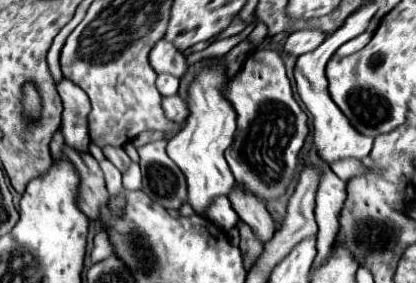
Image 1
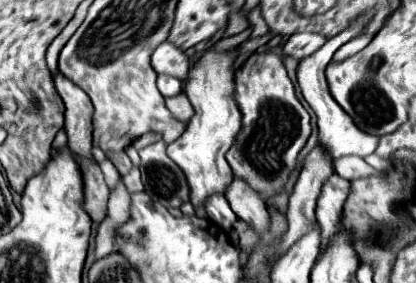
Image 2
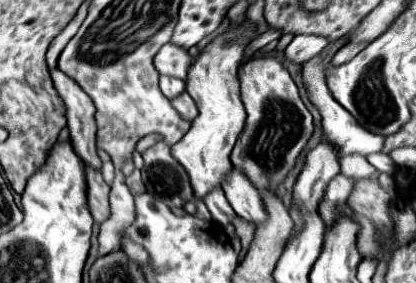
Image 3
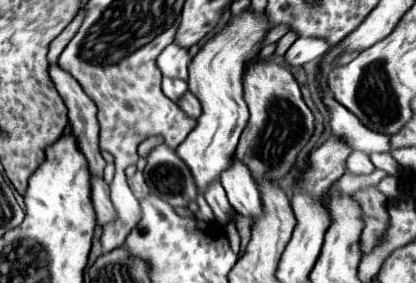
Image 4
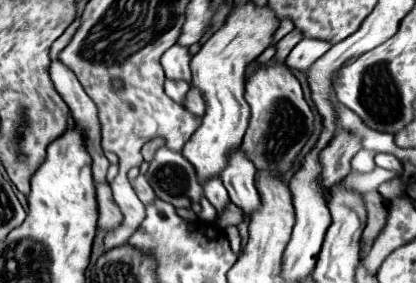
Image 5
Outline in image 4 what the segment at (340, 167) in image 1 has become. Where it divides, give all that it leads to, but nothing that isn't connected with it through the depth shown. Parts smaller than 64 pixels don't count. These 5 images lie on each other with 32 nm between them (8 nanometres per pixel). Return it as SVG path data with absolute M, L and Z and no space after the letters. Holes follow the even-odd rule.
M354 151L348 157L347 168L352 173L362 175L370 174L375 170L369 155L361 151Z

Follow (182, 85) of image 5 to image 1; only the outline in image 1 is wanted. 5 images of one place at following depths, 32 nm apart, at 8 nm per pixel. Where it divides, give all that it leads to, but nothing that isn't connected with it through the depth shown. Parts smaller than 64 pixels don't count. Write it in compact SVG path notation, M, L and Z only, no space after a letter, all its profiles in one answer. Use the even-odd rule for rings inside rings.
M158 74L158 92L162 96L174 96L178 94L178 86L180 86L180 80L176 76L168 76L168 74Z

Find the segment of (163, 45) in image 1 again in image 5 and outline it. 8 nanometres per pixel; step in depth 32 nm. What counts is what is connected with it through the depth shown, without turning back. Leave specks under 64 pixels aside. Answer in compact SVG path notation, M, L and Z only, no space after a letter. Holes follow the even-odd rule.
M172 46L164 56L162 56L162 68L166 72L168 78L172 80L192 80L192 72L190 72L190 52L186 46Z

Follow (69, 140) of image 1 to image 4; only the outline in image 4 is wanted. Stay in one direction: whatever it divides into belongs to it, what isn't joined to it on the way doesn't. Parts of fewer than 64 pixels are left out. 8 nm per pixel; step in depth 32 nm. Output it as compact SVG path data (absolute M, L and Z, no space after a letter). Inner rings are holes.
M58 64L50 66L50 78L62 96L64 104L68 106L68 118L72 132L78 138L78 146L84 152L84 156L90 162L90 170L96 178L104 176L106 160L100 154L98 148L98 120L96 120L96 104L86 96L82 86L78 84L72 74L68 74Z

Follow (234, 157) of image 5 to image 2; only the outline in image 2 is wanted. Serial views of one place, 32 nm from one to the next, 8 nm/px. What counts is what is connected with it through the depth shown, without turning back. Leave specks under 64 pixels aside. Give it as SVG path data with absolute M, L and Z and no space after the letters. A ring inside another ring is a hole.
M234 176L226 188L226 198L228 198L232 210L236 212L236 216L246 220L248 224L252 224L258 234L262 234L268 228L270 214L268 214L266 202L256 190L252 190L248 186L246 180Z

